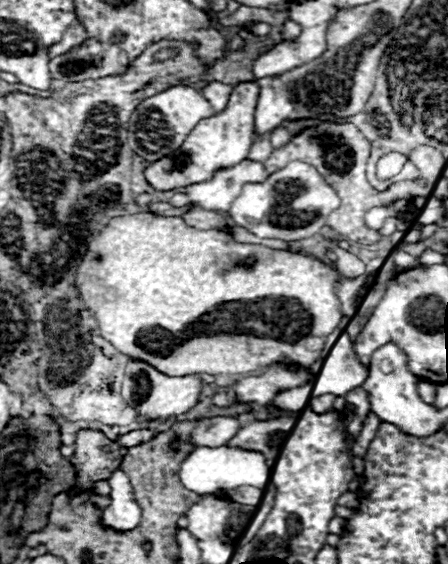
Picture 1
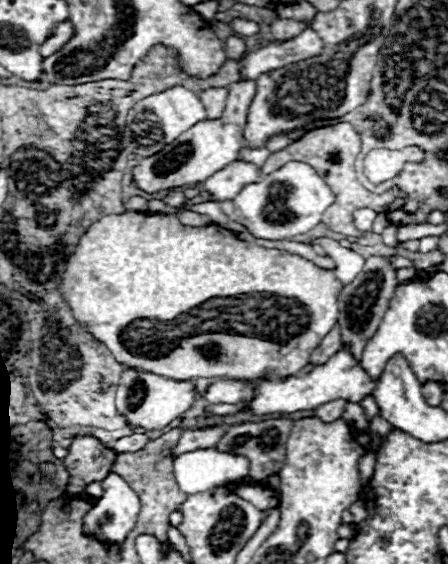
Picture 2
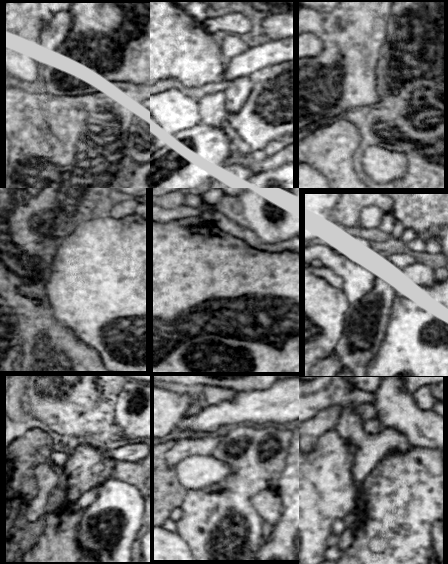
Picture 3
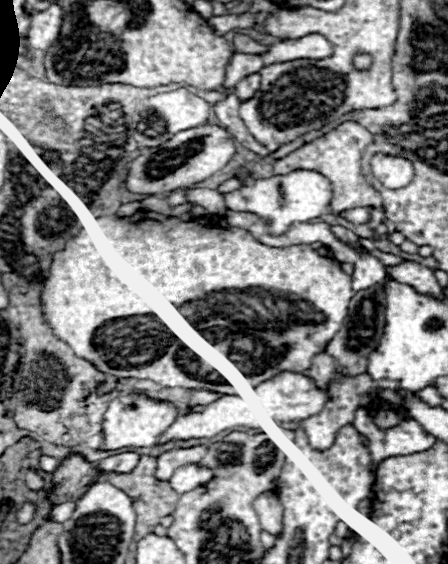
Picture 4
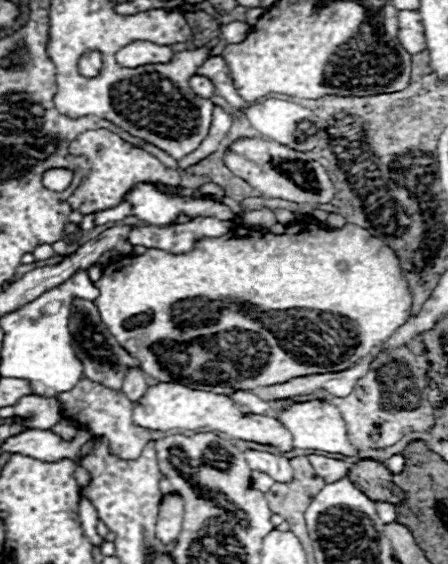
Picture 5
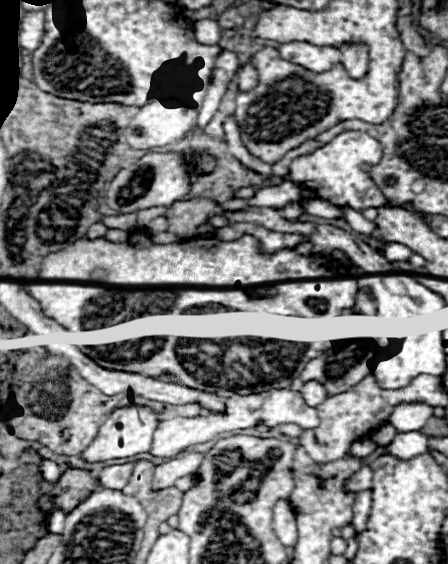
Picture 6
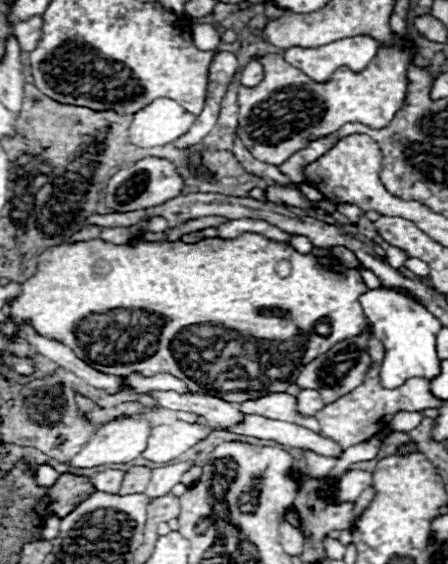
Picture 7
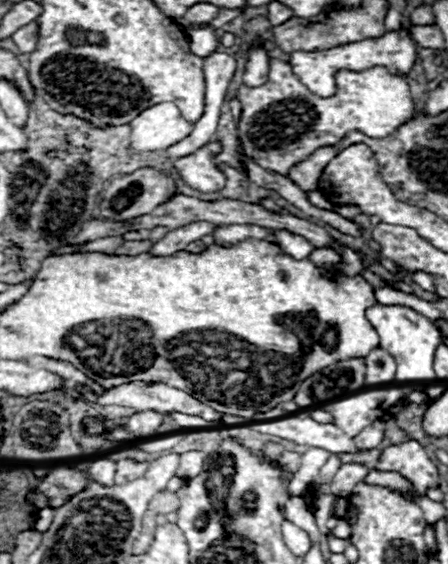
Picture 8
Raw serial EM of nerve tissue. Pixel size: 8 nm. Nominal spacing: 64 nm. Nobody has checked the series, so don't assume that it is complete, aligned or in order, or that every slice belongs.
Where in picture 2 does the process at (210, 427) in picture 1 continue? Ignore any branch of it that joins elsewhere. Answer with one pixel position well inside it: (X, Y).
(207, 439)

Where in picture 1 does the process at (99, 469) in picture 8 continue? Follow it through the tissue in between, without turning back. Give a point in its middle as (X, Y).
(136, 438)

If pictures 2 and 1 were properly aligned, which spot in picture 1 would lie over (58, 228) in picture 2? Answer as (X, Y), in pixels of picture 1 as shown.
(63, 230)

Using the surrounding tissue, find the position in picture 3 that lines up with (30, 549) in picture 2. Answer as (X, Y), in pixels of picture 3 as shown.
(32, 552)

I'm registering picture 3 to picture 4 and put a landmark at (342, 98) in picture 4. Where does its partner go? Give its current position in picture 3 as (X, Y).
(335, 99)

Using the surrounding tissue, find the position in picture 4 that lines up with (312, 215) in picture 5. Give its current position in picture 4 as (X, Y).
(142, 209)

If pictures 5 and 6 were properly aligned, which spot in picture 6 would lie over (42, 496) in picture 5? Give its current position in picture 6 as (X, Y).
(406, 496)

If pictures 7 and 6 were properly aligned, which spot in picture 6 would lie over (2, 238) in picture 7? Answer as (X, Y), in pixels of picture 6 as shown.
(0, 244)

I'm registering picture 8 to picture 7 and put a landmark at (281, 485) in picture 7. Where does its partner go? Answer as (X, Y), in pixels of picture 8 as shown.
(280, 476)

